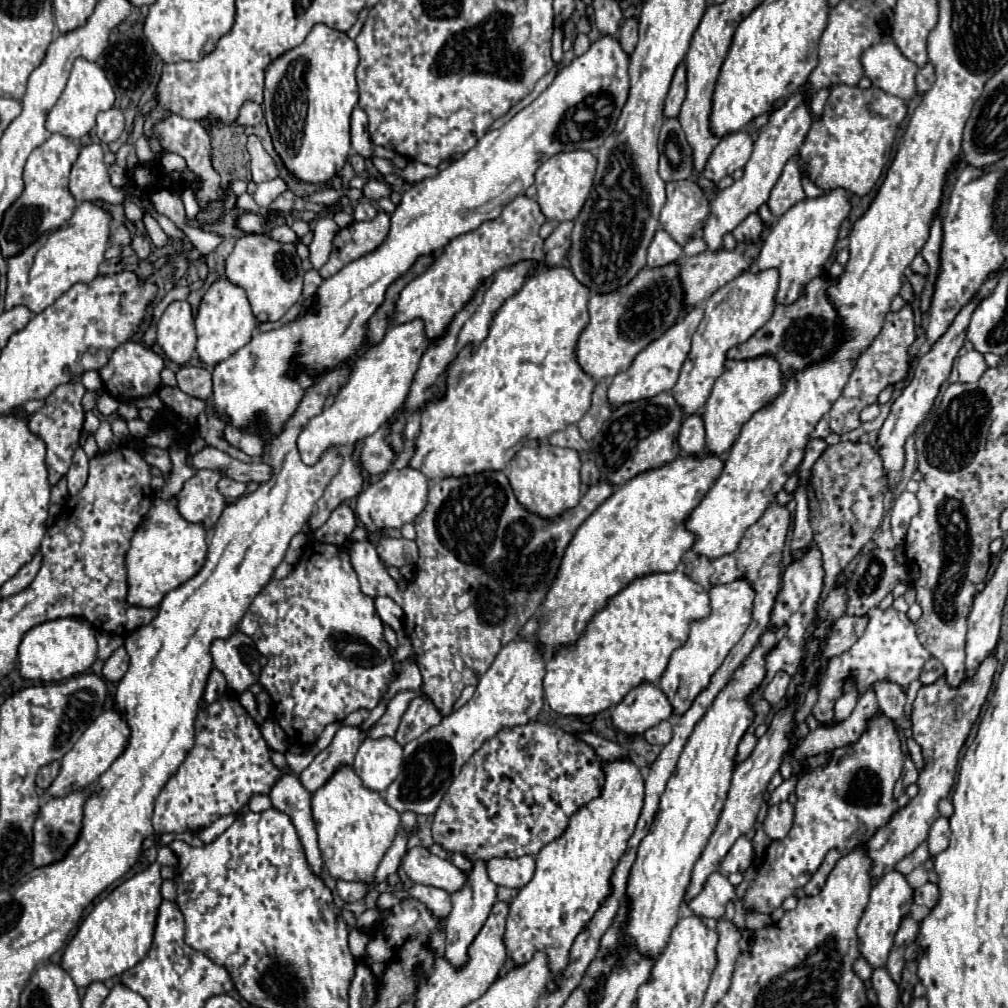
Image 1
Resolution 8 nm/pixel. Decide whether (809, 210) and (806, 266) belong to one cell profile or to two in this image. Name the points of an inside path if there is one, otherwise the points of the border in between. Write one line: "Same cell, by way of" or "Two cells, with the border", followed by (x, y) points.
Same cell, by way of (817, 215), (813, 252)

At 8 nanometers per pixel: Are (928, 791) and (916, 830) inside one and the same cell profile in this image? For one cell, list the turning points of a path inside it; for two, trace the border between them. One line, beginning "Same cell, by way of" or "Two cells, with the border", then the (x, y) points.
Same cell, by way of (922, 815)

